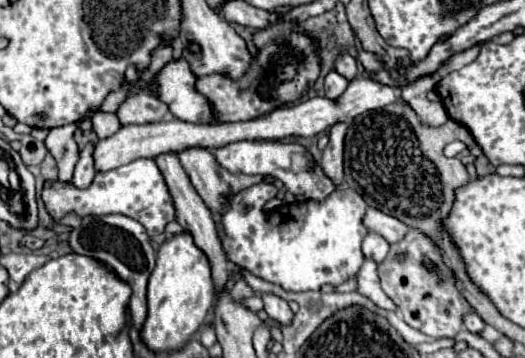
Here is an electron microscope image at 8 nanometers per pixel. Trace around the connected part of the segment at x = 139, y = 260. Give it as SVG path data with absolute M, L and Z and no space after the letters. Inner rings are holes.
M127 215L85 217L79 227L71 229L69 247L73 253L87 255L91 259L101 261L107 269L111 269L121 281L125 281L133 289L129 309L131 309L131 317L133 317L135 327L141 329L145 315L147 315L147 303L145 303L147 281L149 281L149 275L155 267L155 249L151 247L145 227Z

